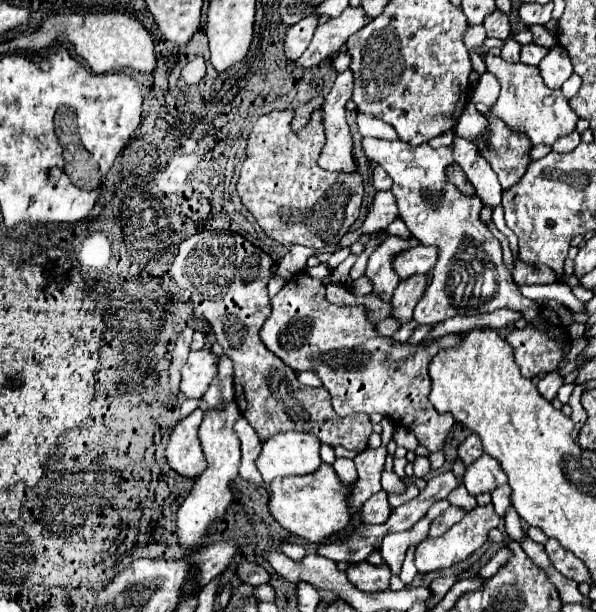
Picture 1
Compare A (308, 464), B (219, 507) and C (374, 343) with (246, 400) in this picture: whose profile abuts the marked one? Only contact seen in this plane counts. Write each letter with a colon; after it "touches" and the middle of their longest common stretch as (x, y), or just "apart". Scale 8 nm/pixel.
A: touches (295, 431)
B: touches (238, 408)
C: touches (267, 347)

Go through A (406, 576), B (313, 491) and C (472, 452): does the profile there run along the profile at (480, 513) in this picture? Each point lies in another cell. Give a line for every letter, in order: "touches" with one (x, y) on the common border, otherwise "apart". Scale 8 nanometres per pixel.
A: touches (413, 559)
B: apart
C: apart

